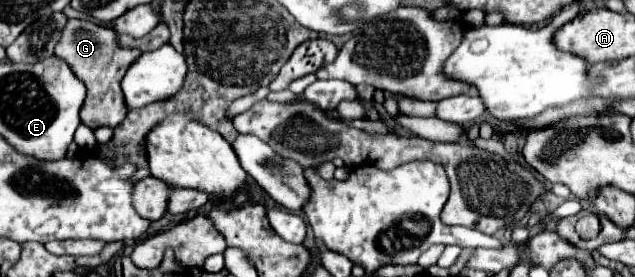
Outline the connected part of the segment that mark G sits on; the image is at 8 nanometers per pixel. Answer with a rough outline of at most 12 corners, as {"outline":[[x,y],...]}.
{"outline":[[67,20],[55,46],[87,86],[81,122],[115,128],[127,116],[121,78],[141,50]]}

